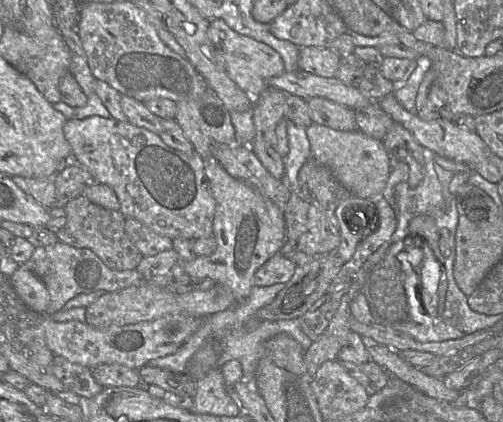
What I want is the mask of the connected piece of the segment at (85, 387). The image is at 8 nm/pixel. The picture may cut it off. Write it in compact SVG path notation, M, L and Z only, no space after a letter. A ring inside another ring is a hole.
M54 356L52 369L65 388L80 396L82 400L90 399L103 390L93 378L90 368L72 363L64 357Z

